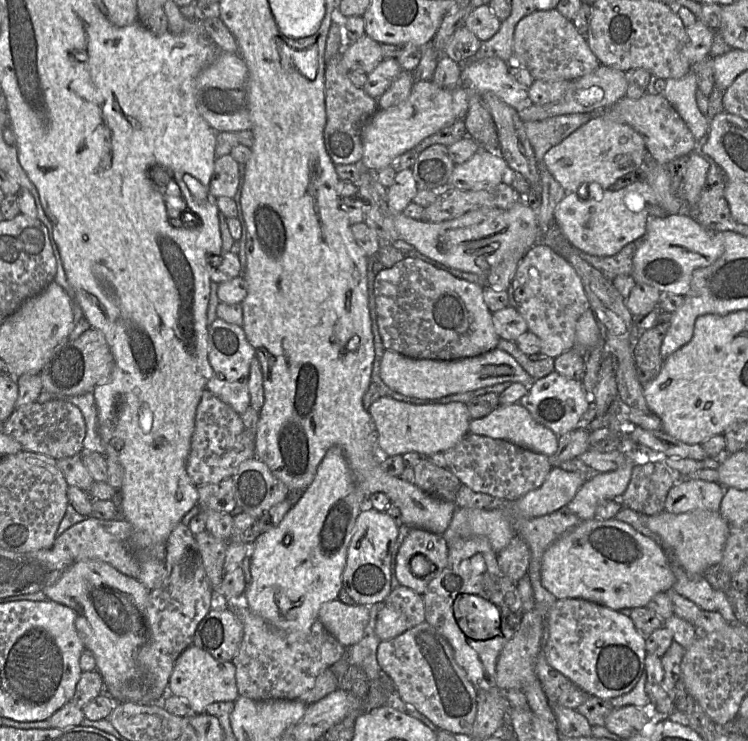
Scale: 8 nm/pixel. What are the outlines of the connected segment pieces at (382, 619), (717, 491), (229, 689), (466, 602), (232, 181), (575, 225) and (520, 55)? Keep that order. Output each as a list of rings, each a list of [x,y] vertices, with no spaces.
[[[399,585],[381,602],[375,633],[381,641],[389,640],[423,621],[425,609],[422,595]]]
[[[678,479],[669,491],[664,510],[672,514],[696,509],[719,511],[725,488],[719,483]]]
[[[191,644],[175,660],[169,677],[168,692],[184,700],[190,713],[204,714],[208,705],[233,701],[239,697],[236,668],[231,661],[219,661],[205,650]]]
[[[479,595],[457,596],[453,603],[453,613],[463,633],[474,640],[486,640],[499,635],[499,610]]]
[[[227,154],[217,157],[215,160],[214,172],[210,181],[209,192],[216,198],[234,197],[240,181],[239,163]]]
[[[635,182],[617,191],[603,190],[598,184],[589,184],[588,189],[596,196],[601,193],[601,198],[582,200],[575,193],[566,193],[555,210],[555,221],[573,246],[589,255],[608,257],[645,235],[649,210],[659,205],[648,182]]]
[[[556,9],[534,11],[518,22],[514,32],[513,56],[520,66],[529,70],[534,80],[571,81],[591,73],[601,65],[587,44],[584,35]]]

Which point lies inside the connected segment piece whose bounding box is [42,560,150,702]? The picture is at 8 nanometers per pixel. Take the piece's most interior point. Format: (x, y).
(110, 607)

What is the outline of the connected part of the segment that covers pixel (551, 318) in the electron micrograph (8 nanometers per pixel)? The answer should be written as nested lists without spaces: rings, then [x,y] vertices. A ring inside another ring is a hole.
[[[538,241],[519,262],[508,296],[509,306],[524,317],[528,330],[541,340],[541,354],[555,359],[574,347],[577,322],[590,304],[581,278],[559,253]]]

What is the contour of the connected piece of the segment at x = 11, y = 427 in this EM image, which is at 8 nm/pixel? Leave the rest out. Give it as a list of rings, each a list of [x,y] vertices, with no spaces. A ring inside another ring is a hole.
[[[55,398],[44,403],[38,401],[24,405],[3,423],[3,433],[19,442],[24,451],[61,459],[81,455],[86,426],[81,411],[72,403]]]

